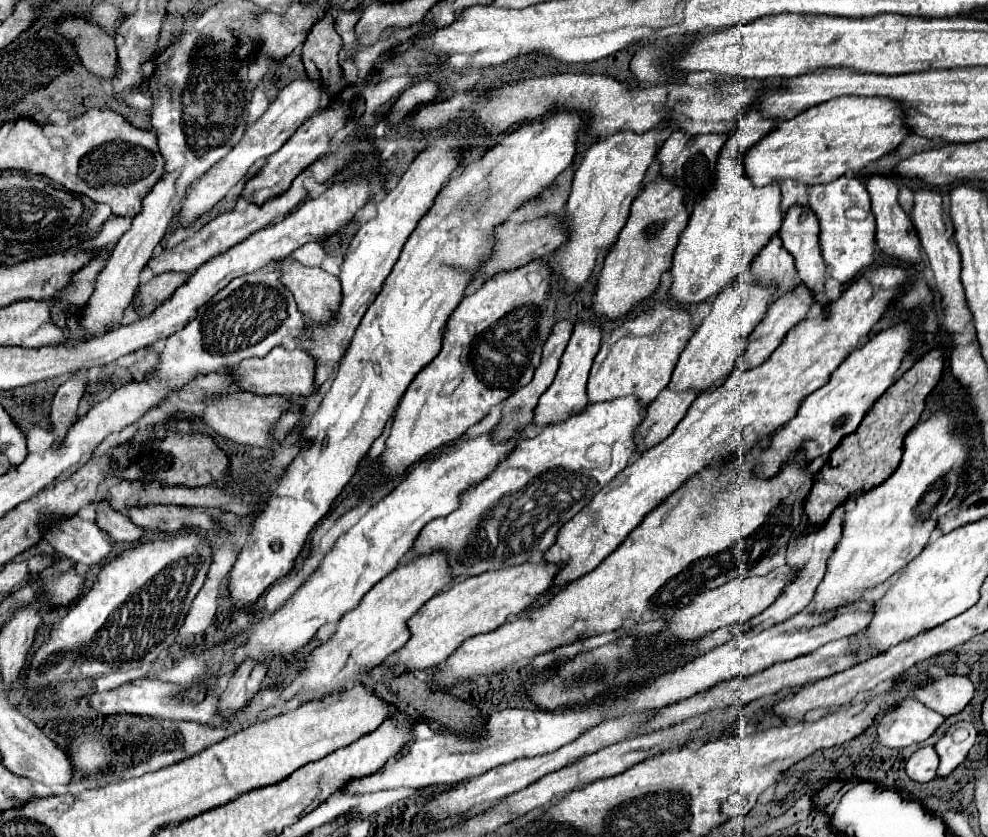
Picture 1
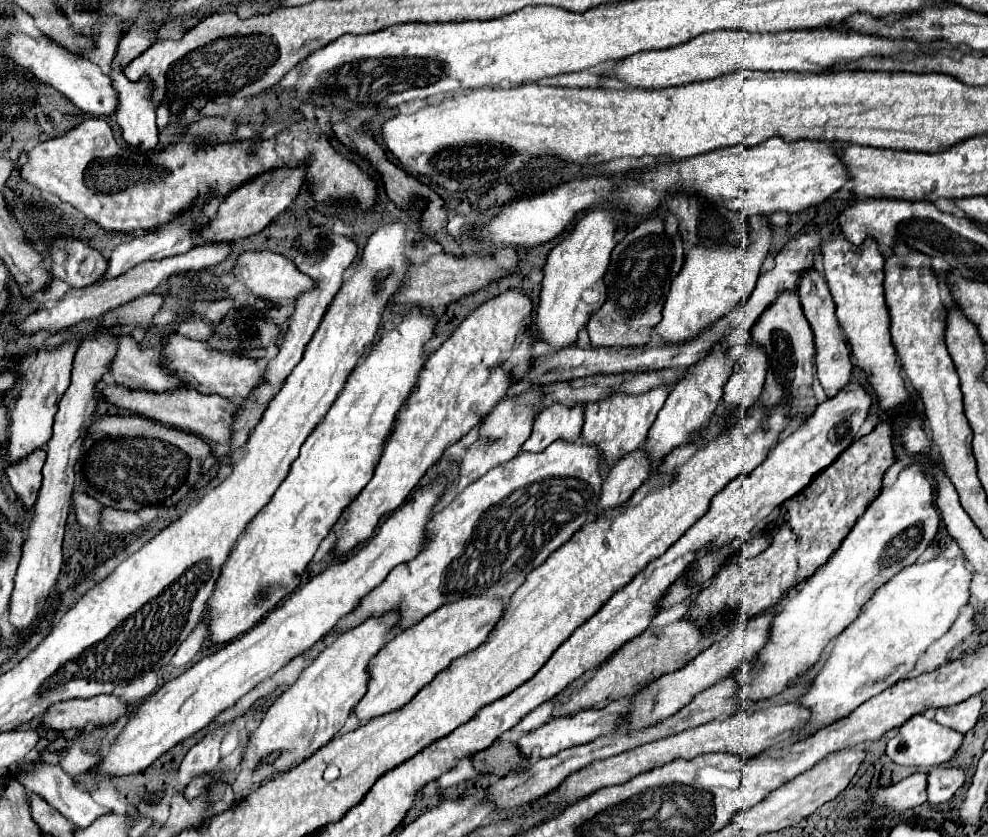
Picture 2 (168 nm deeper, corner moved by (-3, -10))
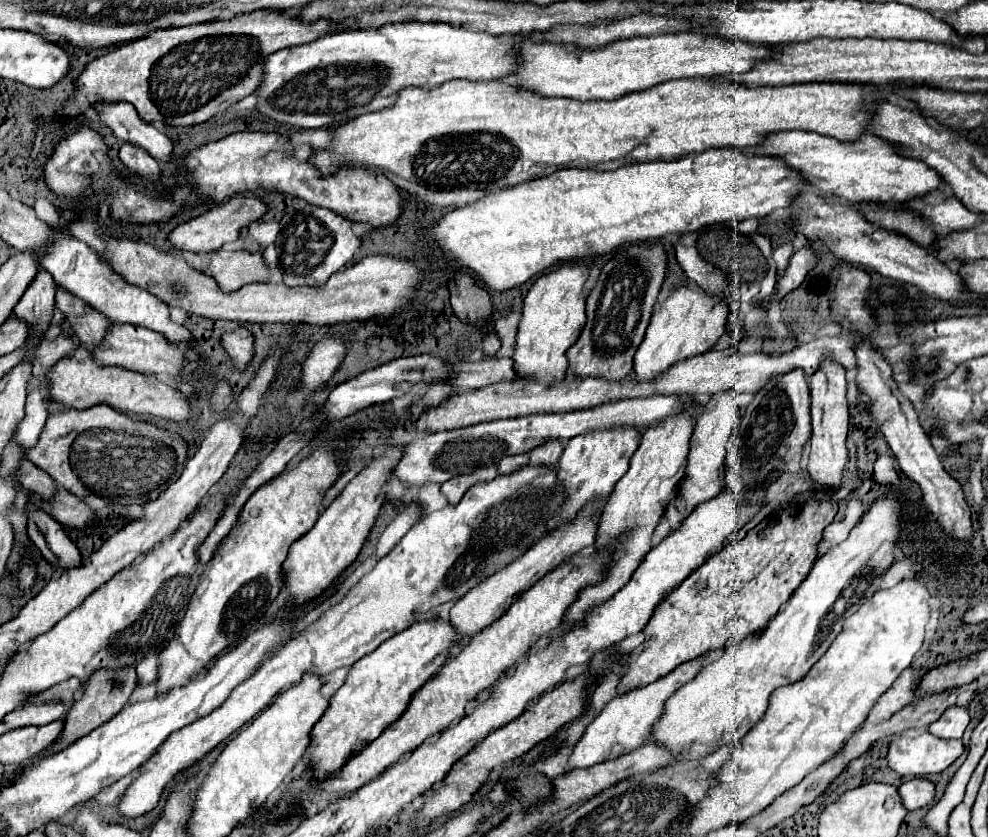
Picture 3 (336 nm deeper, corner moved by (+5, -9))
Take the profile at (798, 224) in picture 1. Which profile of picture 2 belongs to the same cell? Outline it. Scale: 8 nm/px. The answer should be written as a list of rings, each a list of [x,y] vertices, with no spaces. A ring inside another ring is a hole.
[[[815,267],[807,269],[805,273],[801,273],[799,285],[797,285],[797,295],[801,299],[801,305],[805,309],[805,317],[811,323],[811,329],[813,329],[813,335],[815,335],[815,343],[817,343],[817,357],[815,357],[817,379],[825,387],[827,397],[833,397],[851,379],[849,349],[847,349],[845,339],[841,337],[841,327],[839,327],[839,321],[835,317],[835,301],[833,301],[831,293],[829,293],[829,285],[827,285],[825,277]]]

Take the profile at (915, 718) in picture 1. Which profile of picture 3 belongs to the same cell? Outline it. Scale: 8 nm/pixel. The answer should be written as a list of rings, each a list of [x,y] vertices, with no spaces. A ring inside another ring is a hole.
[[[929,732],[909,738],[899,736],[889,746],[889,766],[901,776],[939,774],[963,754],[961,740],[939,740]]]

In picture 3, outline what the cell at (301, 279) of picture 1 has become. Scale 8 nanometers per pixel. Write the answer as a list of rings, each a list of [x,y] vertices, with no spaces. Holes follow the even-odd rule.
[[[217,250],[205,268],[205,274],[211,276],[221,290],[233,292],[251,282],[265,282],[269,270],[261,254],[251,254],[245,250]]]

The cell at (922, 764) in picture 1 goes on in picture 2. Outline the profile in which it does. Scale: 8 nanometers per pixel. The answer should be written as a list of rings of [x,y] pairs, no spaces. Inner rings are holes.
[[[913,773],[913,775],[905,777],[903,781],[891,785],[887,789],[881,789],[877,793],[877,797],[873,799],[873,805],[885,805],[887,811],[891,809],[893,813],[901,813],[905,809],[925,803],[927,801],[925,777],[927,777],[927,773]]]

